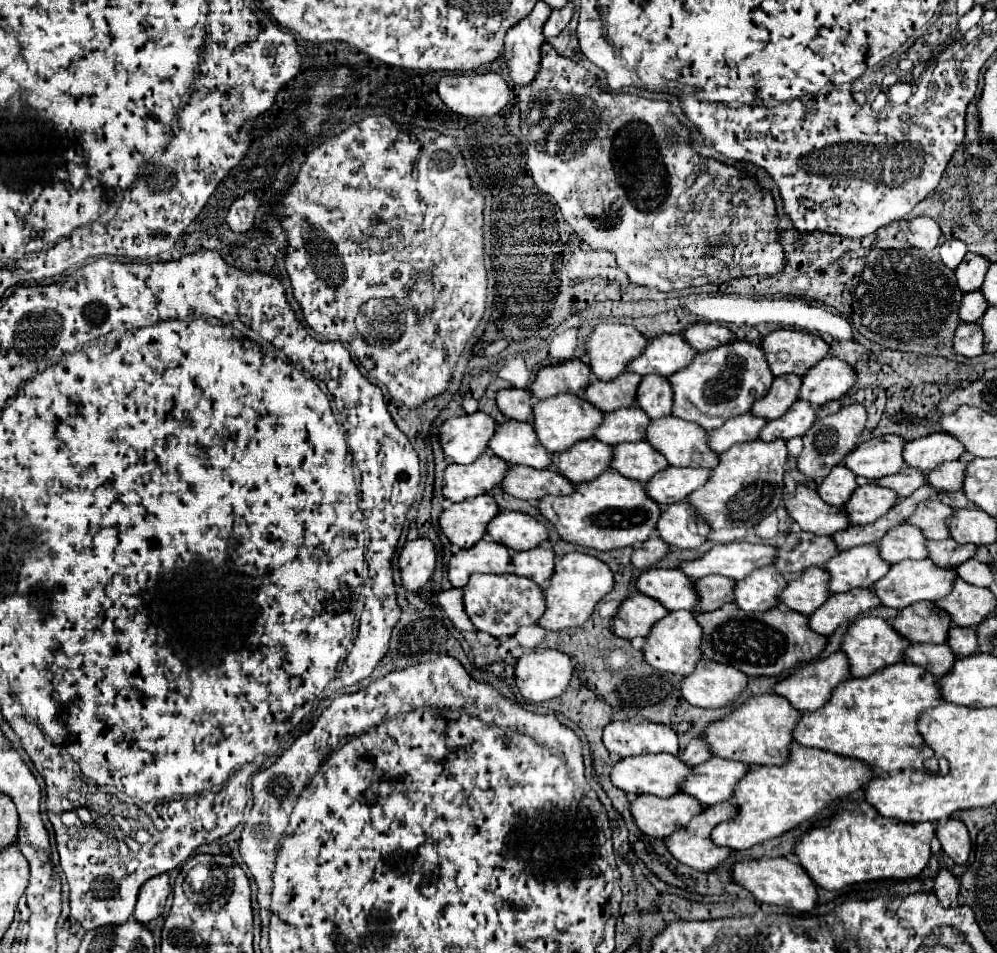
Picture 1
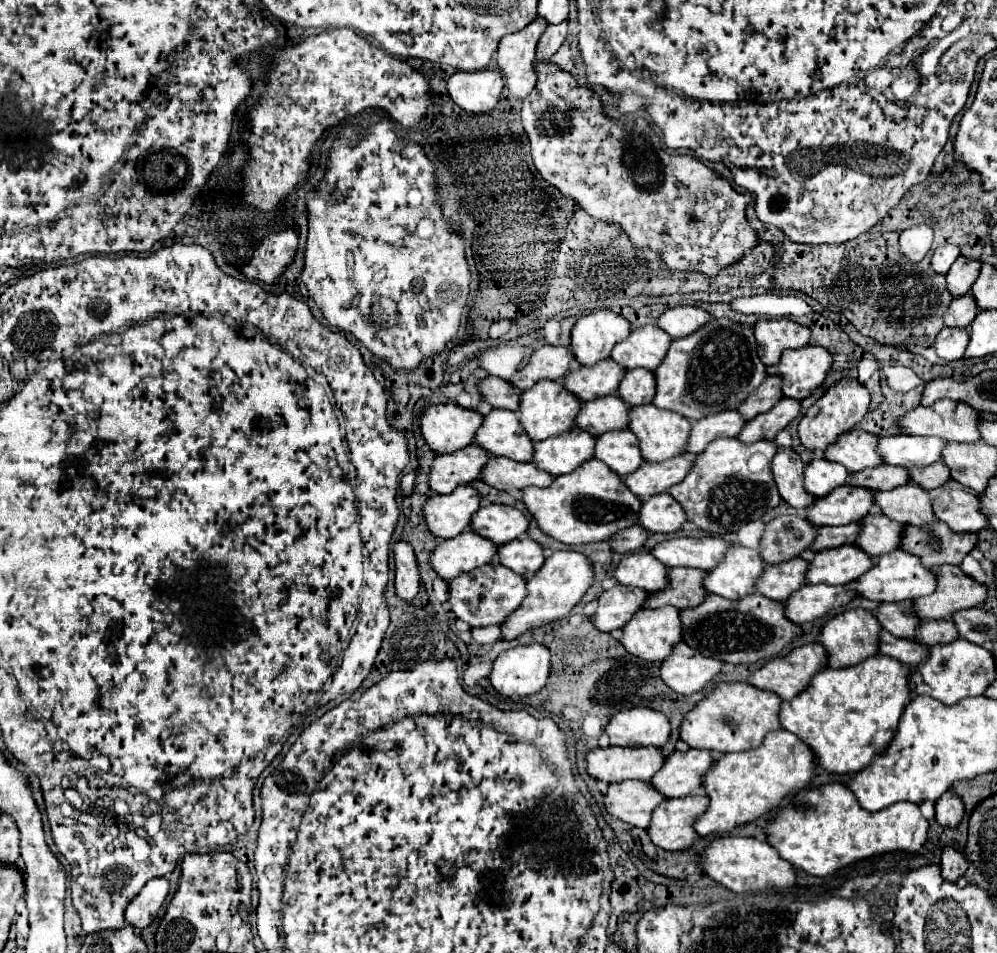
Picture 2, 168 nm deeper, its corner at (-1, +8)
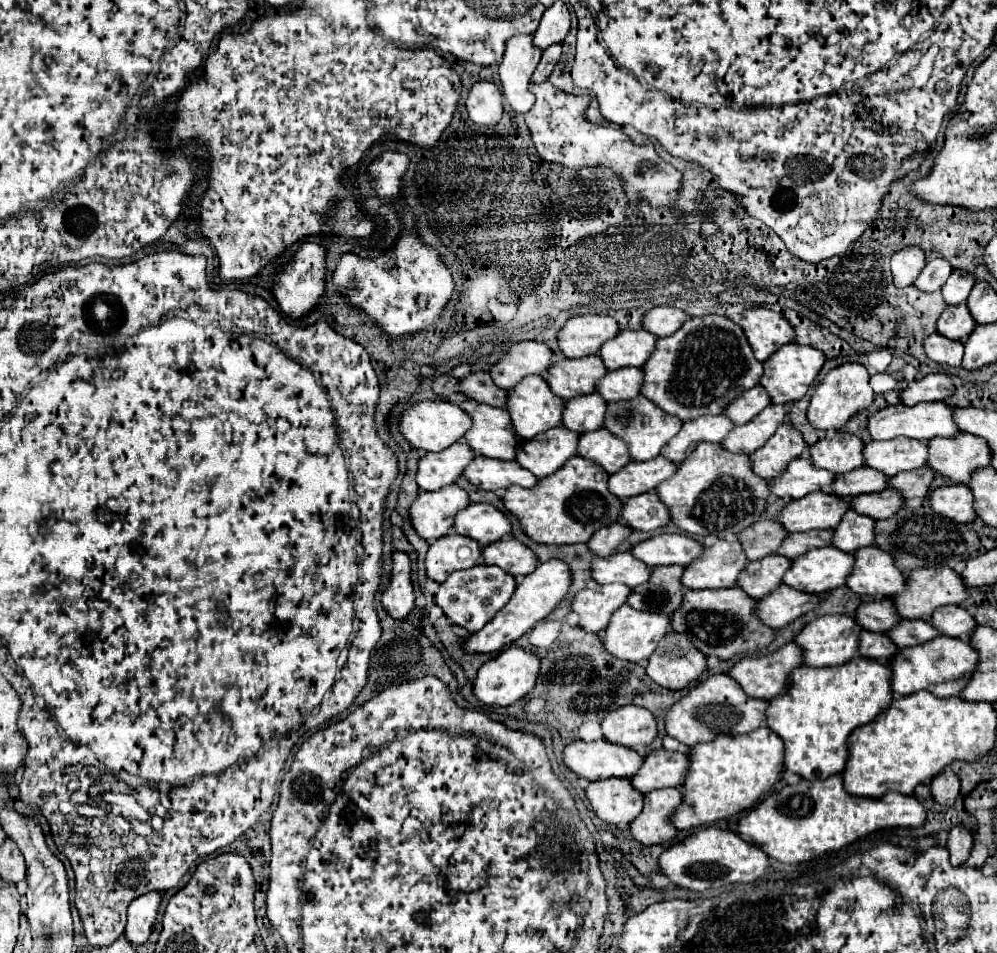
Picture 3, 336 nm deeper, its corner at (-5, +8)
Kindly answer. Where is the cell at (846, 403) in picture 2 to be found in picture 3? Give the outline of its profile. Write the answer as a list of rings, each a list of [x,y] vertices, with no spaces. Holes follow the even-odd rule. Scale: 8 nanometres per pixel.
[[[846,363],[846,365],[832,369],[814,389],[812,401],[808,405],[808,423],[820,431],[830,431],[830,429],[838,431],[840,427],[844,427],[852,415],[860,413],[862,409],[866,409],[874,403],[876,395],[872,391],[868,379],[870,379],[870,375],[866,371],[866,367],[862,367],[860,363]]]

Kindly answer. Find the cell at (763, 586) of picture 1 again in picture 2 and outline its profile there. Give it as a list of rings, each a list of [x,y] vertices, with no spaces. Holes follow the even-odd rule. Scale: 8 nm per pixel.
[[[732,545],[724,559],[706,573],[704,589],[708,593],[738,599],[754,593],[754,583],[764,569],[760,555],[756,549],[748,549],[742,545]]]

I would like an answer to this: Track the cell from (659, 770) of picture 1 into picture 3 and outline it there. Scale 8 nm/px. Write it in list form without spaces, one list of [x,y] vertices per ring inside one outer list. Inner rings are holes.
[[[572,741],[564,749],[564,763],[578,775],[590,781],[610,779],[610,777],[628,777],[640,771],[644,757],[622,745],[602,741]]]

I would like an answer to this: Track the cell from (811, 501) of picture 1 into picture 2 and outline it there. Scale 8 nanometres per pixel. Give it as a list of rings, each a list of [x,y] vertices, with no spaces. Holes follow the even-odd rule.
[[[778,447],[772,461],[772,475],[778,485],[780,497],[794,509],[806,509],[814,497],[804,491],[804,463],[792,447]]]

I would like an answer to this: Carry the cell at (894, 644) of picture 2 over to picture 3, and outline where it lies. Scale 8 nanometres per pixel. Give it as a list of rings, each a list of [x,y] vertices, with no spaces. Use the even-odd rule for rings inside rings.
[[[862,631],[860,633],[860,655],[876,661],[892,661],[898,653],[898,647],[884,633]]]

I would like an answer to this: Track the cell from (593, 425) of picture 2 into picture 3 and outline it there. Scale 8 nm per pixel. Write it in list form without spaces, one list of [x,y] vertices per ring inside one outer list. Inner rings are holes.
[[[598,393],[580,395],[576,399],[566,401],[566,409],[562,415],[562,425],[576,433],[596,431],[604,425],[606,401]]]

